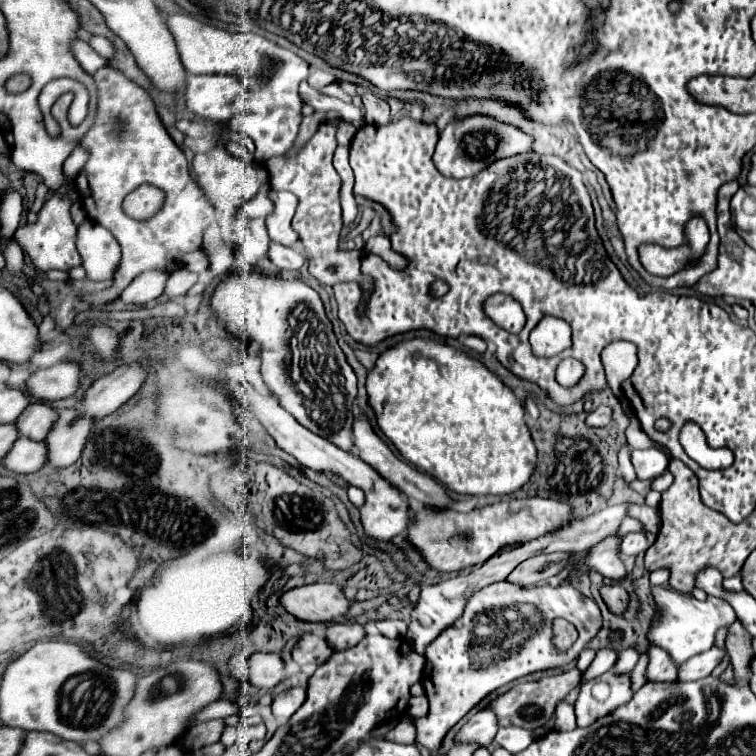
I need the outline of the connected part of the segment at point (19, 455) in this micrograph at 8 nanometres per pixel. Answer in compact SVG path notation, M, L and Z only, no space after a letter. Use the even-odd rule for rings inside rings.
M20 436L20 440L16 440L14 448L6 454L2 462L6 464L8 470L14 470L18 474L36 472L48 462L46 442L34 442L30 438Z

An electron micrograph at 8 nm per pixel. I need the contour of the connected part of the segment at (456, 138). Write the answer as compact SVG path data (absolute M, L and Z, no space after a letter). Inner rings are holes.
M468 116L464 120L456 118L444 128L436 144L432 160L438 172L442 172L442 176L462 180L462 178L476 176L482 168L486 168L498 158L528 152L530 146L532 146L532 136L526 136L514 126L496 122L494 118L488 118L488 116ZM462 136L464 136L464 144L462 144Z

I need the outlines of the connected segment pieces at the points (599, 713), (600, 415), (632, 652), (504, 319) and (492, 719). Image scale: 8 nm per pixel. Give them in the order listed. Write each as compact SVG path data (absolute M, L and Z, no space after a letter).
M612 670L582 684L576 700L578 726L590 726L594 720L610 714L614 708L624 706L632 698L630 674L614 674Z
M599 406L593 412L590 412L585 420L589 427L603 427L612 419L612 409L608 406Z
M624 648L616 662L616 672L630 672L636 666L638 658L640 658L640 652L636 648Z
M490 296L486 300L486 315L508 332L518 334L524 326L524 312L510 296Z
M480 708L456 736L456 740L478 740L478 744L488 746L498 732L498 718L492 708Z

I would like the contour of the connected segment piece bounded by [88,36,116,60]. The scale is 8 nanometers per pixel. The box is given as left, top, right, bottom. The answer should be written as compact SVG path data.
M94 36L90 42L88 42L100 56L106 56L108 60L114 56L114 46L112 46L112 42L108 40L108 38L104 38L104 36Z

